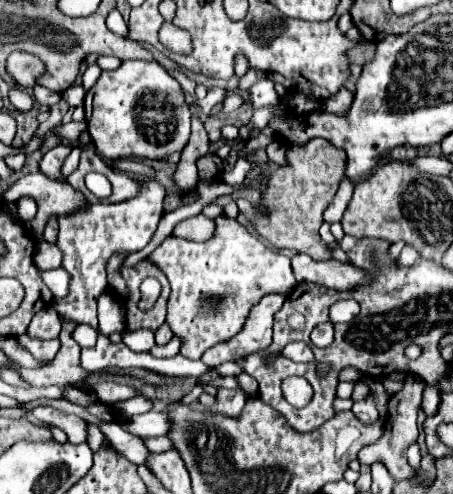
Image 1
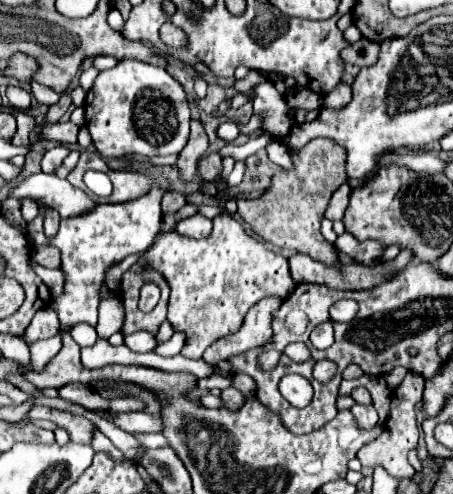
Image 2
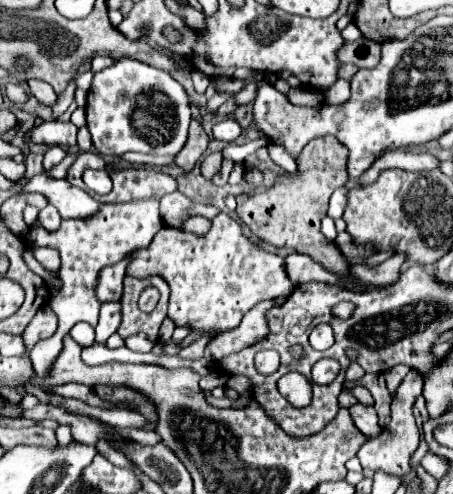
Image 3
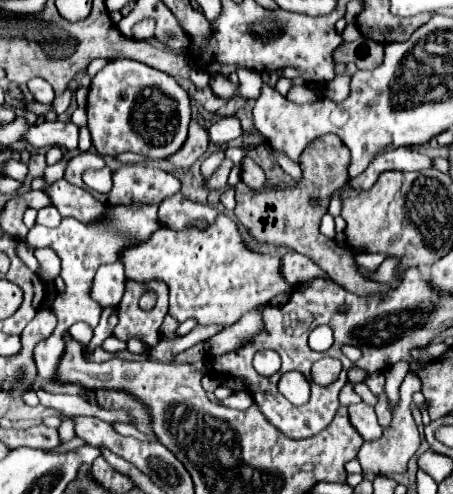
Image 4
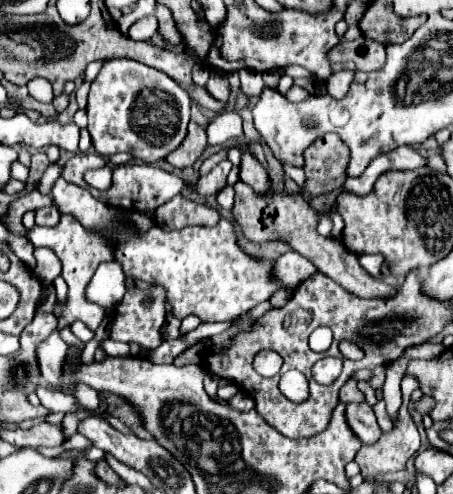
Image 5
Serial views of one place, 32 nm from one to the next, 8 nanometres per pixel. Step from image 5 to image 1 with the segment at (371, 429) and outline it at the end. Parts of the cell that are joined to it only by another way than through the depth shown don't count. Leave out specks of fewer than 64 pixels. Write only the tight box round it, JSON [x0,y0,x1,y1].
[352,394,378,424]

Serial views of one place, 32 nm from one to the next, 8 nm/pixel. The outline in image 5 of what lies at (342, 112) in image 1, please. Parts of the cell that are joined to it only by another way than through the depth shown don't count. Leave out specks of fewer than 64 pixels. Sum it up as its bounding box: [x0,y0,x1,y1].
[326,72,354,100]

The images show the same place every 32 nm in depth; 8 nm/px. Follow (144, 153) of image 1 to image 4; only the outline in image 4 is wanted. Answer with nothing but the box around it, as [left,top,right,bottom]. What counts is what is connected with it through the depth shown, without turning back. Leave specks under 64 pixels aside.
[86,58,190,158]

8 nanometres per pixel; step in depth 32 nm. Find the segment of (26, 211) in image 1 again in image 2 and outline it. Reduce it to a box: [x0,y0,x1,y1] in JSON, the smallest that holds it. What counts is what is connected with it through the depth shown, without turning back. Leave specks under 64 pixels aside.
[20,198,38,222]

